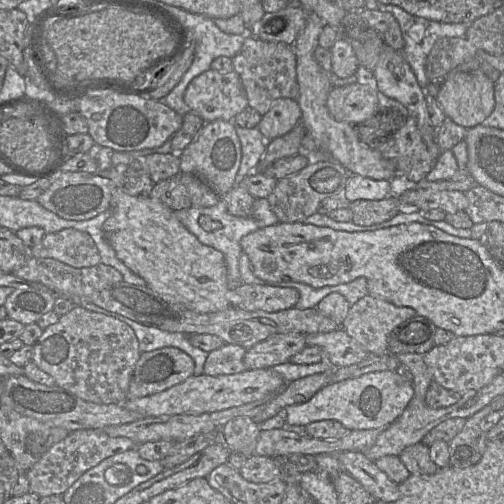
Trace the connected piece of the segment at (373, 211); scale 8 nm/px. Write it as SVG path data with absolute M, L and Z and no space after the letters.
M389 195L382 200L356 200L350 203L352 222L360 226L380 224L394 218L400 212L401 202Z

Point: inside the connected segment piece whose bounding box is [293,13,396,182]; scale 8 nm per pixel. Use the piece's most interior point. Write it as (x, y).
(339, 139)

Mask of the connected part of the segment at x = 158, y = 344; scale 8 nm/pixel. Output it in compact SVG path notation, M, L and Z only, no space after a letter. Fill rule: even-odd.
M93 303L81 304L81 306L90 311L116 318L130 326L137 337L141 353L164 347L175 347L184 351L194 360L194 375L201 375L204 373L204 365L209 352L193 346L189 342L187 334L163 331L155 327L144 325L118 313L101 308Z

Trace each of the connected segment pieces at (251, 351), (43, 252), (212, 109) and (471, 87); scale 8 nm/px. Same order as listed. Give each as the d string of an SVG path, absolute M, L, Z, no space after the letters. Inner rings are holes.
M302 333L275 334L247 349L244 365L246 370L272 368L290 361L305 347L305 335Z
M74 228L46 234L31 248L36 258L54 258L75 268L92 267L101 262L92 237Z
M234 70L203 72L189 83L183 99L190 111L205 122L232 121L248 106L245 90Z
M479 70L452 71L440 82L435 100L445 116L468 129L481 124L492 113L495 106L494 82Z

